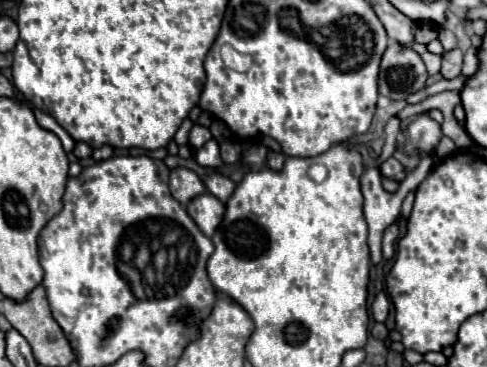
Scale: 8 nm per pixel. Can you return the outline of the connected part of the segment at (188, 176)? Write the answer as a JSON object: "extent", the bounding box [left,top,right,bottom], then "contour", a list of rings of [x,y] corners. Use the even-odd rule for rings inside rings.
{"extent":[169,167,205,205],"contour":[[[177,167],[171,171],[171,181],[169,181],[169,189],[171,189],[171,195],[181,203],[181,205],[187,205],[193,197],[205,193],[205,185],[203,181],[189,169],[185,167]]]}

